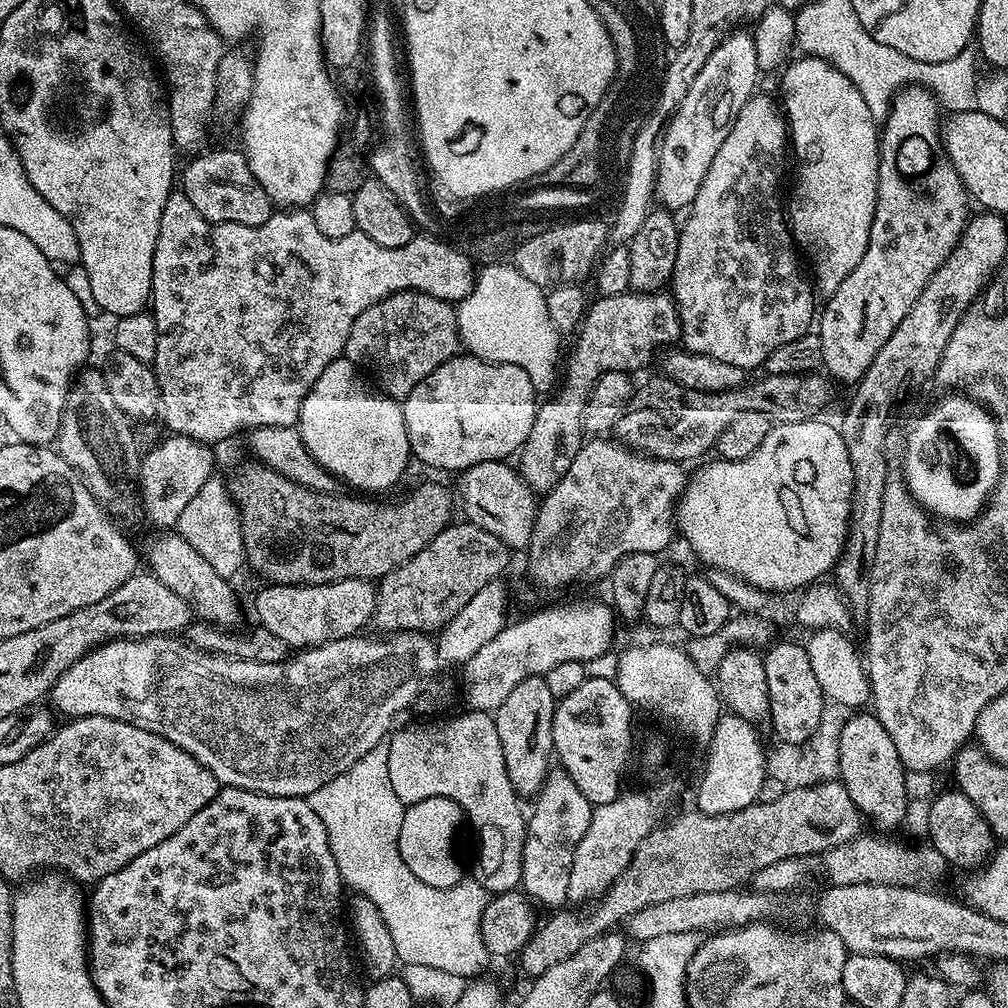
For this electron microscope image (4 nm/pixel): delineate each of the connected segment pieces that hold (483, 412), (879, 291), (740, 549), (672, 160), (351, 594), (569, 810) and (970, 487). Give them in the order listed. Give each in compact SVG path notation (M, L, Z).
M457 354L451 360L447 360L442 366L438 366L438 370L434 370L422 382L418 382L418 386L414 386L412 393L402 401L402 407L406 418L408 447L411 455L415 459L426 462L426 466L430 466L433 470L440 471L441 468L444 472L459 474L465 468L478 466L478 462L490 462L491 460L507 461L509 458L515 457L523 449L526 438L530 434L530 426L534 426L534 418L538 407L538 393L536 387L530 382L530 374L526 374L526 370L522 370L518 366L491 364L488 360L479 360L477 356L471 354Z
M908 86L893 95L892 107L888 109L885 115L882 131L878 136L880 142L880 169L878 170L878 186L876 187L876 209L874 210L874 222L870 226L870 242L866 246L866 254L862 254L862 262L858 262L858 266L854 266L854 270L850 270L850 274L846 274L846 282L842 282L842 286L838 286L838 290L834 290L834 294L827 297L826 303L828 305L825 308L823 305L818 316L818 335L822 342L822 368L833 381L841 380L842 383L848 384L848 386L854 386L862 378L862 374L866 374L866 370L870 370L870 362L874 362L874 357L877 356L878 350L882 350L882 346L886 346L886 338L890 338L890 334L894 334L898 322L902 322L902 318L906 318L910 306L914 306L914 302L918 298L918 294L922 294L926 282L930 282L930 278L946 262L946 258L950 258L950 252L954 250L954 246L960 240L960 236L968 224L970 219L970 211L968 212L970 197L968 191L964 189L964 183L958 174L958 170L954 168L944 149L940 129L941 124L942 108L935 96L927 89Z
M824 418L806 422L773 423L771 430L766 434L766 439L762 441L762 446L758 446L758 450L754 450L750 458L741 460L712 458L704 463L699 465L701 468L696 473L693 471L689 475L688 482L684 485L684 492L676 505L674 516L678 521L679 535L680 532L684 535L685 542L696 551L696 556L702 563L709 564L707 566L709 569L728 572L731 576L745 580L750 586L773 594L788 594L784 592L795 593L797 590L803 590L808 585L827 577L824 575L827 572L829 575L835 569L844 549L844 539L848 536L848 519L852 509L852 491L854 490L854 470L850 466L850 454L846 454L846 442L835 423L827 424Z
M744 30L729 32L716 47L714 54L706 58L706 66L698 70L698 78L694 78L690 90L686 90L682 106L678 106L660 137L660 157L656 167L654 196L669 210L684 210L694 202L698 186L702 186L702 178L706 178L710 162L714 162L714 154L718 154L722 142L726 142L732 119L757 91L758 69L752 32L740 31Z
M334 580L331 584L273 584L269 583L256 596L258 624L276 634L288 644L289 649L299 650L324 644L328 640L341 640L365 631L376 612L376 592L371 583L363 580Z
M556 766L549 771L544 785L534 797L536 805L532 808L532 816L527 817L524 830L524 849L522 850L522 874L520 884L529 900L537 905L545 904L548 910L560 910L568 904L570 890L570 866L574 866L574 850L578 842L582 842L582 834L586 834L586 826L590 826L590 818L594 805L588 801L586 794L574 786L574 778L563 768Z
M948 394L909 430L902 471L911 494L925 511L953 522L975 519L1000 476L996 422L983 404L963 394Z

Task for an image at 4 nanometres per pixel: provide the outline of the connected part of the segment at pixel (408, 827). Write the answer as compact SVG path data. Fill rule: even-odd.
M431 796L405 809L399 831L399 853L416 878L435 888L454 887L463 879L462 864L456 854L456 834L463 822L460 804L445 796Z

